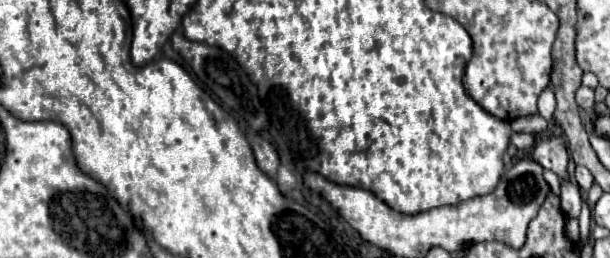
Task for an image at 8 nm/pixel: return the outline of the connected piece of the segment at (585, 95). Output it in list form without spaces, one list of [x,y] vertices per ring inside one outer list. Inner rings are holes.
[[[580,86],[576,90],[576,102],[582,110],[590,110],[594,106],[594,90],[588,86]]]

